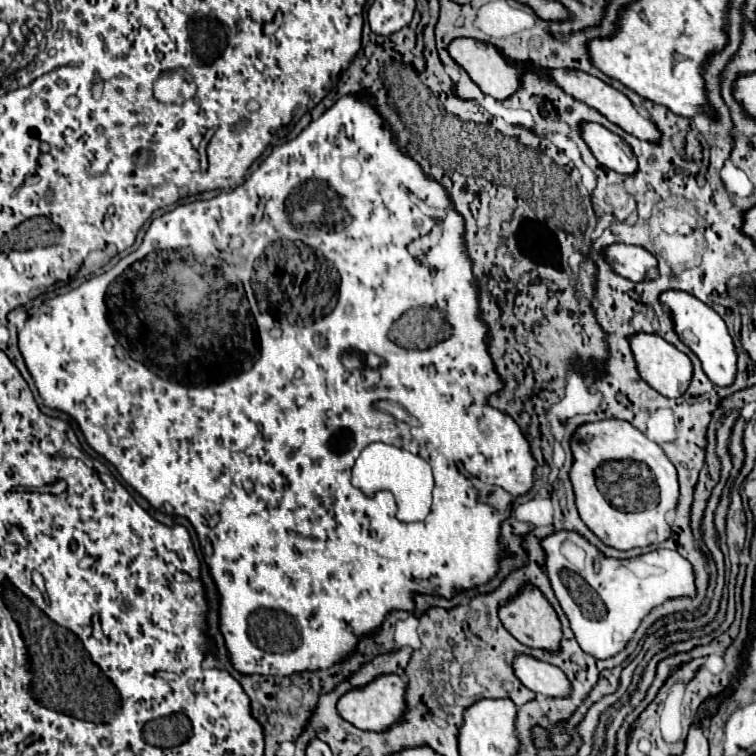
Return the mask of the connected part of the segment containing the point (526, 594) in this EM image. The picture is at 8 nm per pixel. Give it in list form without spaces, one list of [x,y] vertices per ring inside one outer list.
[[[527,585],[519,595],[511,599],[511,603],[503,605],[499,609],[499,619],[505,625],[505,629],[523,645],[531,649],[545,649],[549,653],[559,653],[559,643],[561,643],[561,633],[563,633],[561,621],[555,609],[551,607],[551,603],[545,599],[545,595],[537,587]]]

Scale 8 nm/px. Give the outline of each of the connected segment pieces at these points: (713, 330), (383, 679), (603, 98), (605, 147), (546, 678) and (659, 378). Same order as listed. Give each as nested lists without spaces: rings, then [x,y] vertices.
[[[665,291],[661,295],[661,303],[671,311],[675,319],[675,331],[681,337],[681,341],[701,359],[707,377],[719,387],[733,385],[737,375],[737,351],[721,315],[705,303],[701,303],[697,297],[683,291]]]
[[[381,675],[373,683],[343,695],[337,703],[337,709],[339,709],[339,715],[345,721],[353,723],[357,729],[381,733],[389,729],[389,725],[395,725],[397,721],[401,721],[401,717],[405,715],[405,679],[399,675]]]
[[[555,69],[555,71],[551,71],[551,79],[553,79],[565,93],[569,93],[569,95],[575,97],[577,101],[583,101],[583,103],[587,103],[589,107],[597,109],[597,111],[603,113],[611,123],[619,125],[623,131],[627,131],[627,133],[631,133],[631,135],[635,135],[635,137],[639,137],[639,139],[643,139],[643,141],[653,141],[653,143],[657,143],[657,141],[661,139],[661,133],[659,133],[657,125],[653,125],[651,119],[645,119],[645,117],[635,109],[635,105],[631,103],[631,99],[629,99],[627,95],[623,95],[621,91],[613,89],[609,83],[605,83],[605,81],[593,77],[593,75],[587,75],[587,73],[583,73],[583,71],[575,71],[575,69]]]
[[[585,123],[581,127],[581,137],[601,165],[621,175],[633,175],[637,171],[637,157],[633,157],[633,149],[629,147],[629,143],[603,125]]]
[[[529,655],[515,657],[515,673],[519,681],[537,695],[543,697],[569,697],[571,681],[559,667],[543,663]]]
[[[637,333],[631,337],[631,349],[637,361],[637,369],[641,373],[641,377],[661,395],[669,397],[669,399],[677,399],[681,397],[681,393],[685,393],[685,389],[691,383],[693,377],[693,363],[691,359],[681,353],[679,349],[675,349],[671,343],[667,343],[663,337],[659,335],[649,335],[649,333]]]

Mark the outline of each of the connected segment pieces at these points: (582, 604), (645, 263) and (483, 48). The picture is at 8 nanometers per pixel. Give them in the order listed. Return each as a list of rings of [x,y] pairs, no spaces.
[[[559,531],[541,541],[545,553],[547,553],[547,573],[553,585],[553,591],[563,607],[563,611],[569,617],[571,629],[575,633],[577,643],[581,649],[595,657],[595,659],[609,659],[621,653],[629,639],[635,635],[637,627],[641,621],[657,607],[663,605],[669,599],[679,599],[679,597],[695,597],[697,587],[695,587],[695,571],[693,565],[679,555],[677,551],[667,551],[667,549],[657,549],[651,553],[645,553],[635,559],[613,559],[613,557],[603,557],[585,537],[569,531]]]
[[[615,243],[607,247],[607,259],[613,265],[615,273],[631,279],[631,281],[647,281],[647,271],[657,267],[657,259],[643,247],[633,245],[621,245]]]
[[[453,39],[449,43],[449,53],[451,57],[469,73],[469,77],[479,85],[479,89],[485,93],[485,95],[491,95],[495,99],[507,99],[509,95],[513,95],[517,89],[519,89],[519,81],[521,81],[521,75],[523,75],[523,69],[527,65],[515,65],[515,63],[509,63],[497,47],[493,45],[487,45],[483,41],[475,41],[475,39]]]

